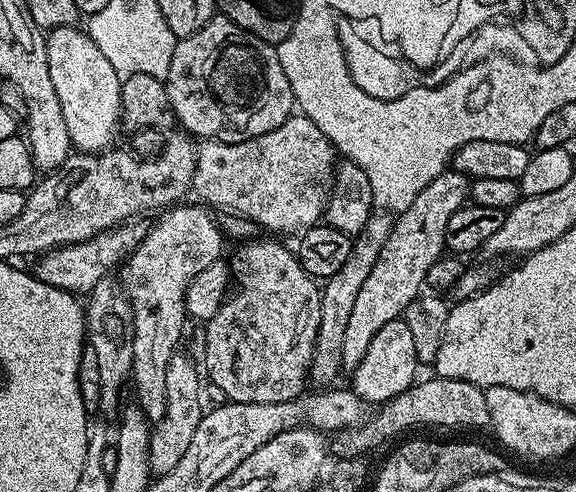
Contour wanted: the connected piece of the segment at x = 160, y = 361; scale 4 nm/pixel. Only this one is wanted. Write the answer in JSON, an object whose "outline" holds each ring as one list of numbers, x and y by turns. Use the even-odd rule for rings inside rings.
{"outline":[[184,206,165,210,159,216,160,223,153,222,149,226,146,237,127,256,122,267,124,294,132,306,134,361,130,387,136,390,135,406,140,407,152,425,160,423,166,413,166,369,170,369,170,361,178,353,176,346,184,335,184,298,190,281,194,281,206,265,221,258,220,250,226,242,221,224,212,220,213,212,207,206]]}

